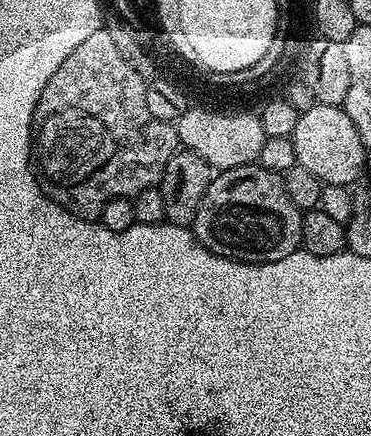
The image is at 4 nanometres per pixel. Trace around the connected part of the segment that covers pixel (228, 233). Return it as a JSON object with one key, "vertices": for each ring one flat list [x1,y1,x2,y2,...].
{"vertices":[[253,162,240,165,236,169,219,171,211,178,208,193,204,193,204,201,200,201,192,230,209,251,220,257,238,259,242,263,271,263,299,250,302,241,302,217,303,212,292,205,292,197,288,197,288,189,284,189,282,176]]}

